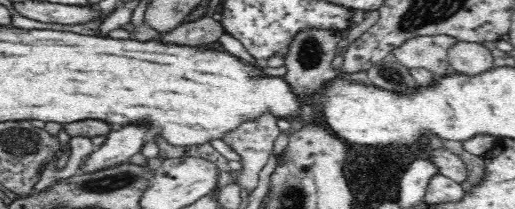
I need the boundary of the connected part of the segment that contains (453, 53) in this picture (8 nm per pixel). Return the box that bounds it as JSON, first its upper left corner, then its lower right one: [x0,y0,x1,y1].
[448,40,498,76]

